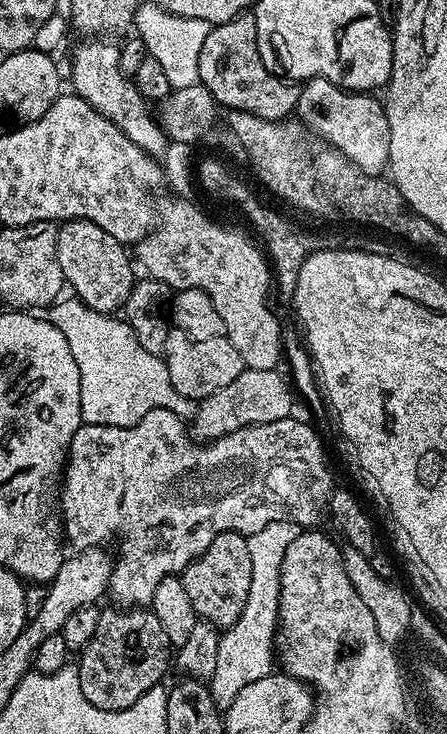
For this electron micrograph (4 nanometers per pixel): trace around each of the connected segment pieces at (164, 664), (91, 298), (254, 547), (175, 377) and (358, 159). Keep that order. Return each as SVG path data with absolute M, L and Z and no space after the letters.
M144 606L104 608L94 629L94 638L78 656L78 678L86 702L98 710L117 712L134 706L146 690L157 687L174 660L174 646L162 630L162 622Z
M65 220L57 227L56 245L58 266L62 266L65 285L69 289L73 288L71 291L76 298L86 306L104 313L112 314L123 309L138 276L132 273L133 261L129 249L120 244L114 234L106 234L102 226L89 220Z
M292 518L275 520L248 537L251 563L250 595L246 597L242 616L234 622L234 626L220 632L214 674L206 682L216 707L221 710L226 710L239 691L250 686L250 682L258 682L258 678L273 675L274 633L278 628L280 610L280 567L286 554L286 546L290 546L290 542L294 542L294 538L298 538L302 531L301 525L296 525L296 522Z
M172 328L168 331L162 356L176 392L195 402L214 394L223 386L228 386L245 370L240 352L232 346L225 335L209 338L208 341L199 341L190 339L177 328Z
M317 78L307 81L300 88L295 115L299 117L305 128L315 133L321 141L339 148L342 154L346 154L346 158L350 158L354 162L354 166L358 166L366 174L379 176L388 168L390 126L379 95L366 92L349 92L347 88L339 88L334 82Z

